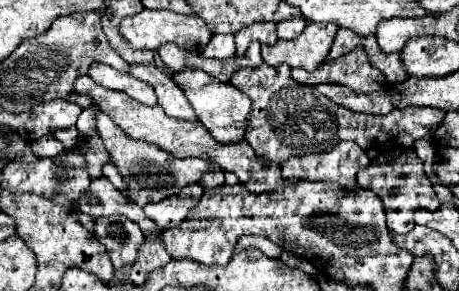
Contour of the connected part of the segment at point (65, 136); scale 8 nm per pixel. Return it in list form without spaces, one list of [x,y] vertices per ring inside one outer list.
[[[71,127],[71,131],[59,131],[59,133],[55,133],[55,137],[65,145],[65,149],[71,149],[77,143],[77,129]]]

